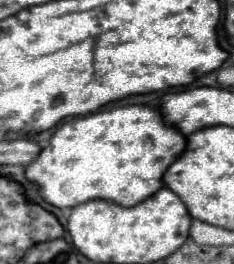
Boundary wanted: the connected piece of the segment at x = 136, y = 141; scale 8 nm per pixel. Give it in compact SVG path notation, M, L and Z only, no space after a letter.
M150 105L116 107L110 111L98 111L64 123L50 139L50 145L42 149L40 157L26 167L26 177L40 185L44 201L60 209L76 207L90 199L110 199L118 205L132 207L148 199L150 193L156 193L164 185L162 177L168 165L172 165L172 161L176 161L180 153L184 153L184 149L186 149L186 137L174 125L168 125L164 121L162 111L158 107Z

